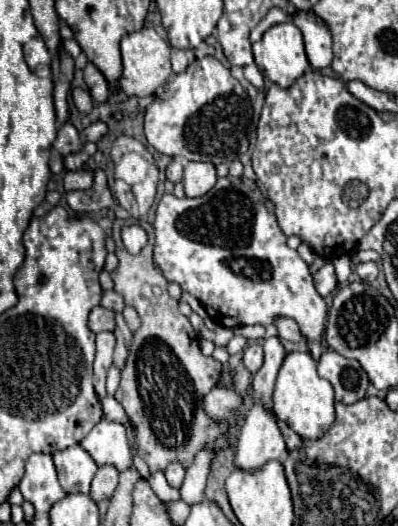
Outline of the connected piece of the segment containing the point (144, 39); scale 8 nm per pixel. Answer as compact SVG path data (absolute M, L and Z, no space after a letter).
M143 27L141 31L125 35L121 39L121 57L123 57L123 73L119 79L121 91L129 97L153 95L173 73L169 63L169 53L171 53L169 43L153 27Z

